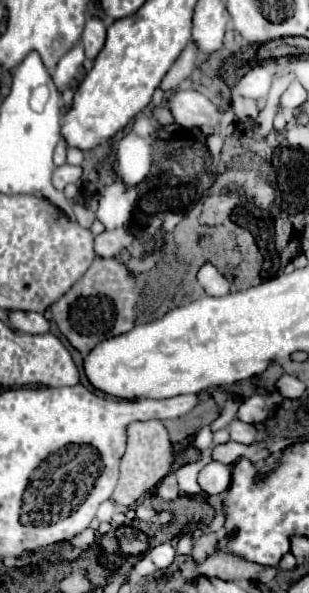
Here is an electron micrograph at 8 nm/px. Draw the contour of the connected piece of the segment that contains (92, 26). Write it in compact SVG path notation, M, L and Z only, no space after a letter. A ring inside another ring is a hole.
M86 18L84 32L82 32L82 46L86 50L86 56L92 60L100 52L106 40L106 26L100 18Z

